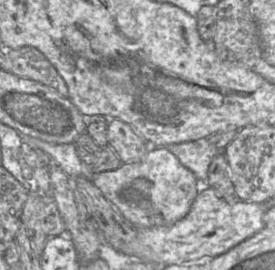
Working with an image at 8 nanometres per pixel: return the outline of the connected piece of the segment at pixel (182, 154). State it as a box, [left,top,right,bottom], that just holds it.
[166,139,224,181]

